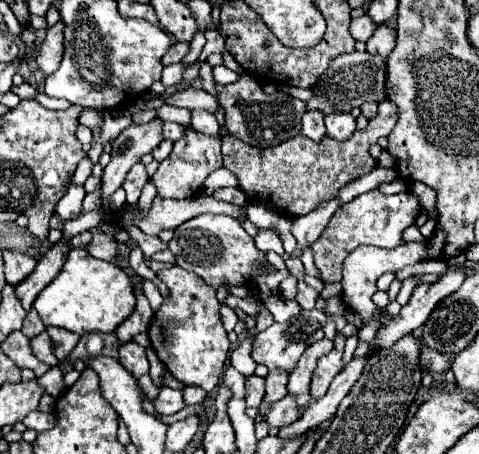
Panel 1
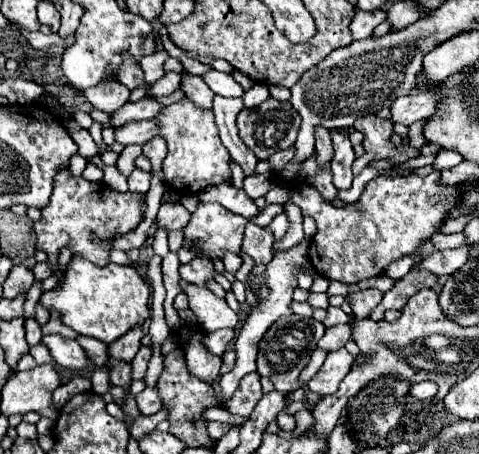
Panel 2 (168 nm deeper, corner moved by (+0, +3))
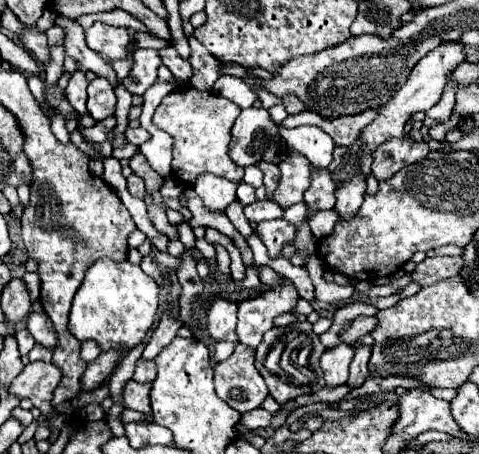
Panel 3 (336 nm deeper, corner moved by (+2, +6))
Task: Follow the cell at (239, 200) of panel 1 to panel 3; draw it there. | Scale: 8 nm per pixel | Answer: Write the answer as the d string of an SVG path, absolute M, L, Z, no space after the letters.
M255 201L245 207L245 215L249 221L265 221L265 219L281 219L283 217L283 207L277 201Z

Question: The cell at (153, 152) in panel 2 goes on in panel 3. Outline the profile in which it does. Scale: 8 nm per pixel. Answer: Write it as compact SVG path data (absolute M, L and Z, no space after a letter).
M127 127L127 129L125 129L125 139L127 139L127 143L131 143L131 145L143 145L149 137L151 137L151 135L149 135L143 127L137 127L137 129Z

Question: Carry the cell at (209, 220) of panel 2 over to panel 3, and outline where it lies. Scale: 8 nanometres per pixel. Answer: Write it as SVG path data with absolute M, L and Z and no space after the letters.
M203 173L195 179L195 193L203 199L203 203L211 209L211 211L223 211L231 201L235 201L235 191L237 191L239 183L227 181L225 177L217 177L211 173Z

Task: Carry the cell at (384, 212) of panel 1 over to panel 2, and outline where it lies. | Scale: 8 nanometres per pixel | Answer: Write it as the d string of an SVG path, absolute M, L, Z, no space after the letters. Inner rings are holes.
M431 172L425 178L375 178L365 186L357 202L343 208L331 206L307 184L295 188L291 200L301 206L305 216L313 216L317 222L317 234L309 248L313 268L329 280L357 284L385 272L393 260L411 254L421 242L429 240L439 230L447 208L451 208L451 196L455 196L455 186L439 186L439 172ZM371 256L375 256L375 264L371 264Z

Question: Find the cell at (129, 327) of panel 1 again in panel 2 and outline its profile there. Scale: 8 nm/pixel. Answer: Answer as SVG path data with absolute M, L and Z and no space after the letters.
M141 326L131 328L131 330L129 330L127 334L123 334L119 340L115 340L115 342L109 344L109 354L111 354L113 358L131 362L133 356L137 354L139 346L141 346L141 338L143 338L143 328L141 328Z

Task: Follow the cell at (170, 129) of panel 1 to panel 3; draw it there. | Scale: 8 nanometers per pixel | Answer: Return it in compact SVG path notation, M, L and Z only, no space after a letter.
M107 117L105 121L99 121L93 127L84 129L81 134L89 145L95 145L95 143L103 143L107 139L107 131L113 127L115 127L115 117Z

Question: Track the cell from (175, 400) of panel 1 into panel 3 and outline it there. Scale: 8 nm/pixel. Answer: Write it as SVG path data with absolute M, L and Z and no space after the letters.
M133 379L127 381L127 385L123 389L123 405L125 405L125 409L135 409L135 411L143 413L145 417L149 417L151 415L149 391L151 391L149 383L137 383Z

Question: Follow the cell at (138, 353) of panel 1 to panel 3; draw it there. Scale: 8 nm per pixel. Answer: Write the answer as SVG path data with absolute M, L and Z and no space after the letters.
M137 361L133 379L137 383L151 383L157 377L157 365L153 361Z

